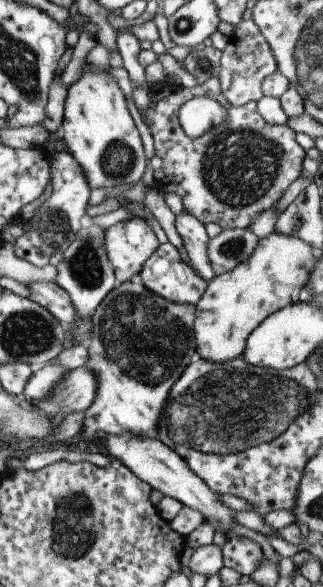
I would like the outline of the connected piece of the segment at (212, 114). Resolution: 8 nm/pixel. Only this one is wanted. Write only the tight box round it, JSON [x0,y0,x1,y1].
[179,97,228,138]

